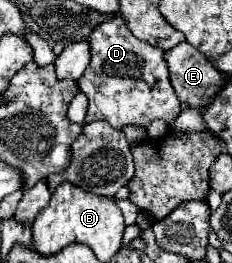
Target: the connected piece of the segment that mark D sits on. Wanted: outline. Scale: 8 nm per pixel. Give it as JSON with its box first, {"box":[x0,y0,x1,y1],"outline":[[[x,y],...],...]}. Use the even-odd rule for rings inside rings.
{"box":[78,17,182,129],"outline":[[[112,17],[110,21],[98,25],[88,41],[92,61],[78,79],[78,87],[90,103],[86,123],[104,119],[116,129],[122,129],[124,125],[140,125],[146,129],[152,119],[172,123],[178,117],[182,109],[170,85],[162,49],[136,39],[122,17]]]}

